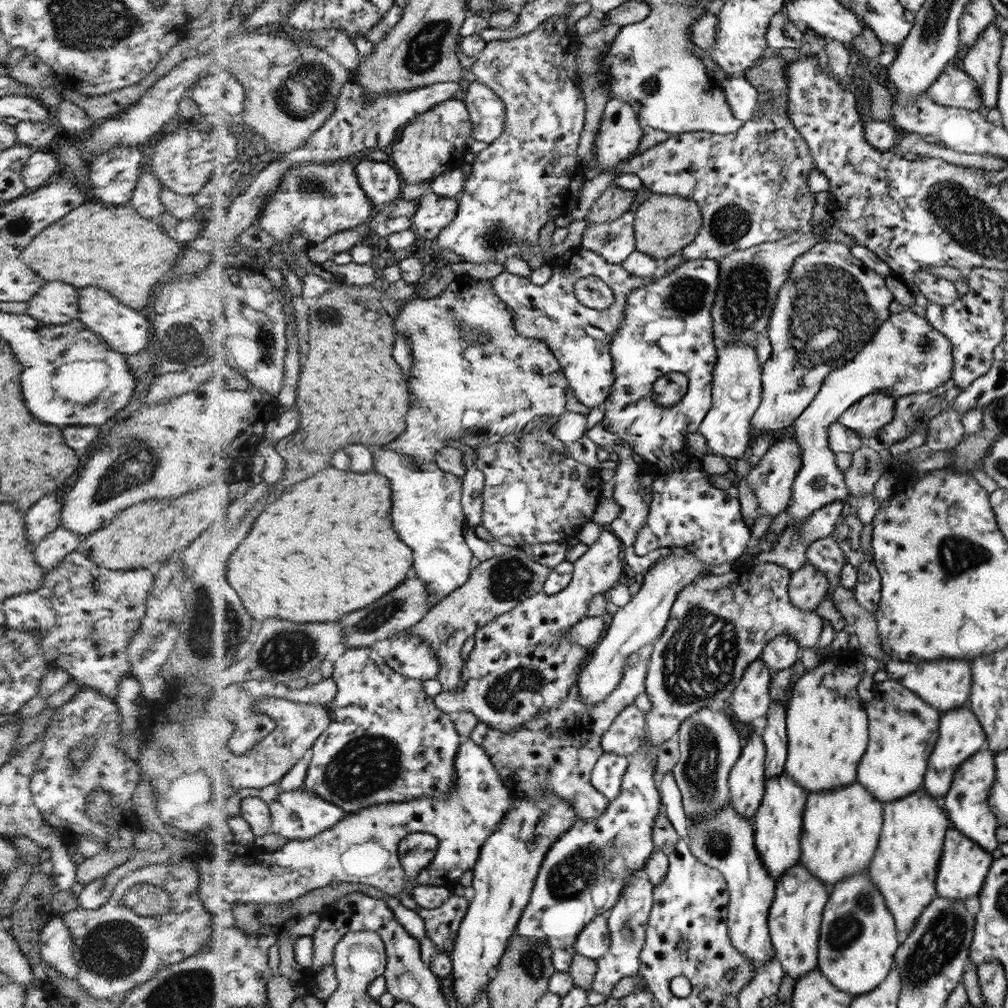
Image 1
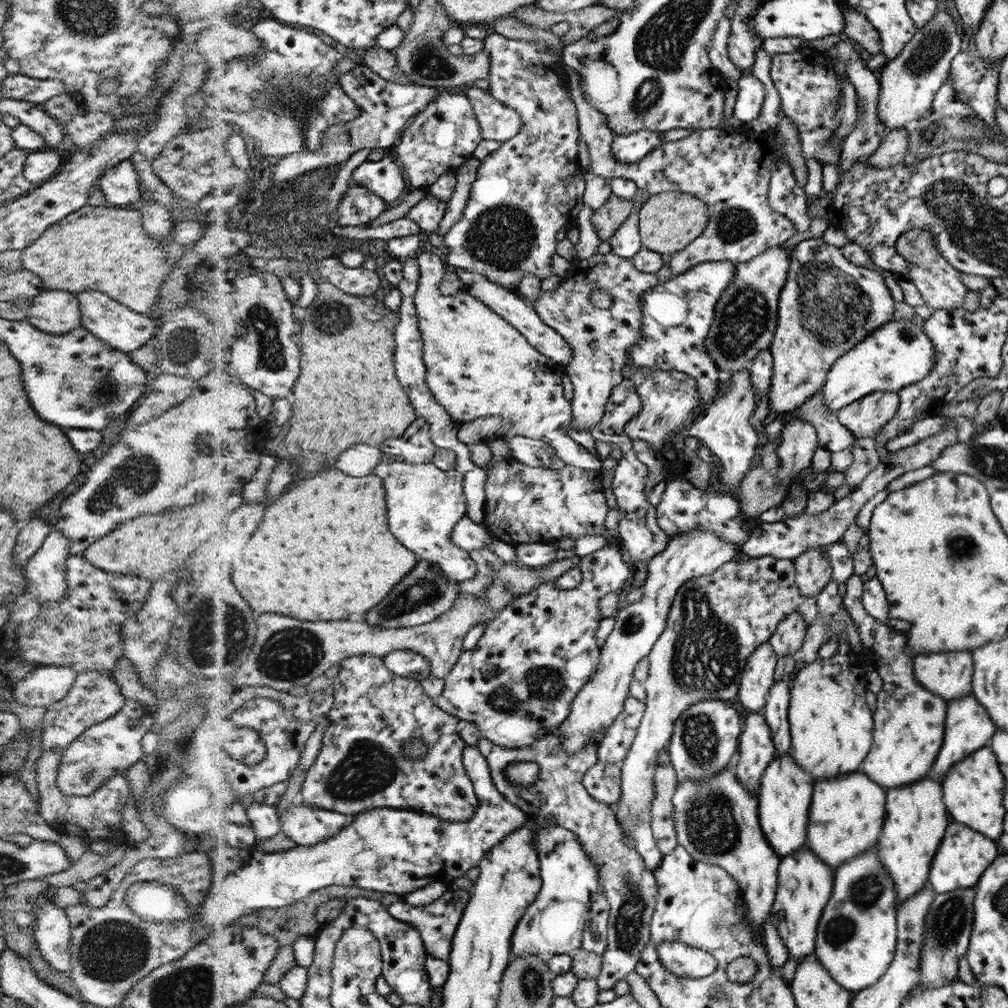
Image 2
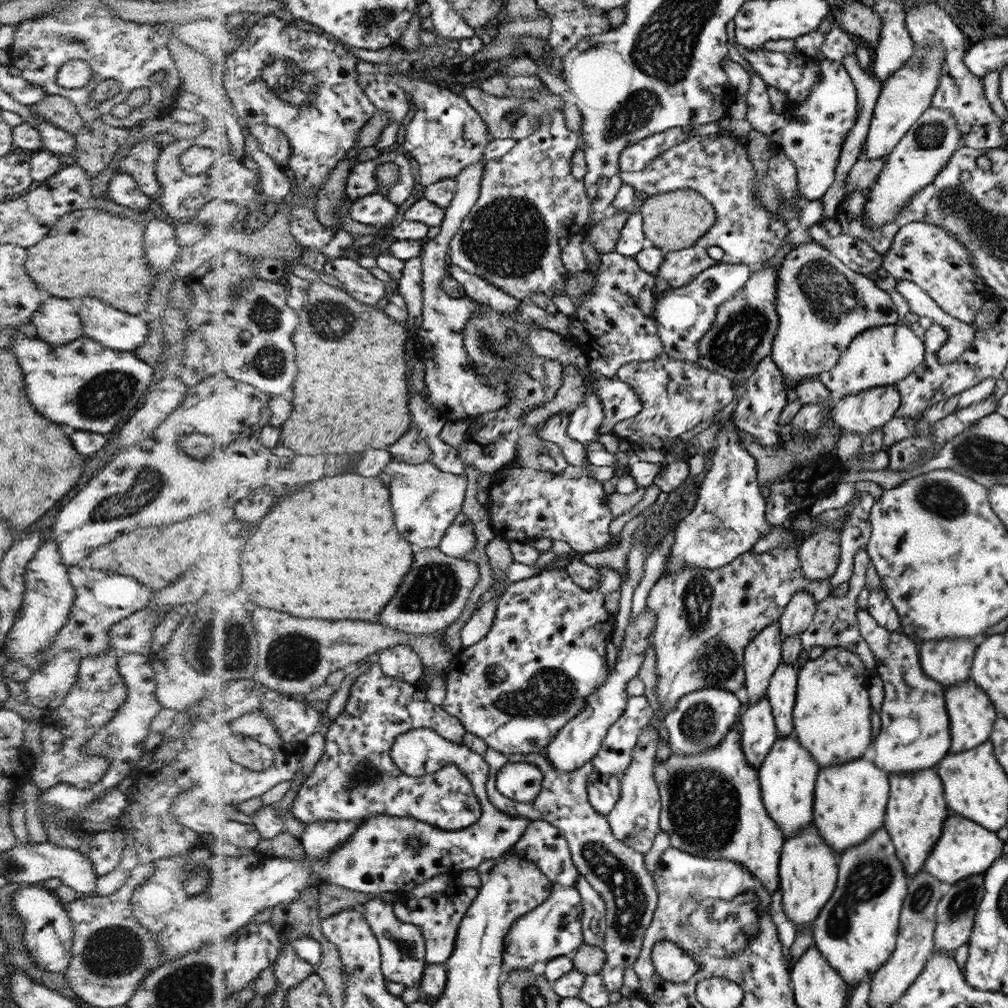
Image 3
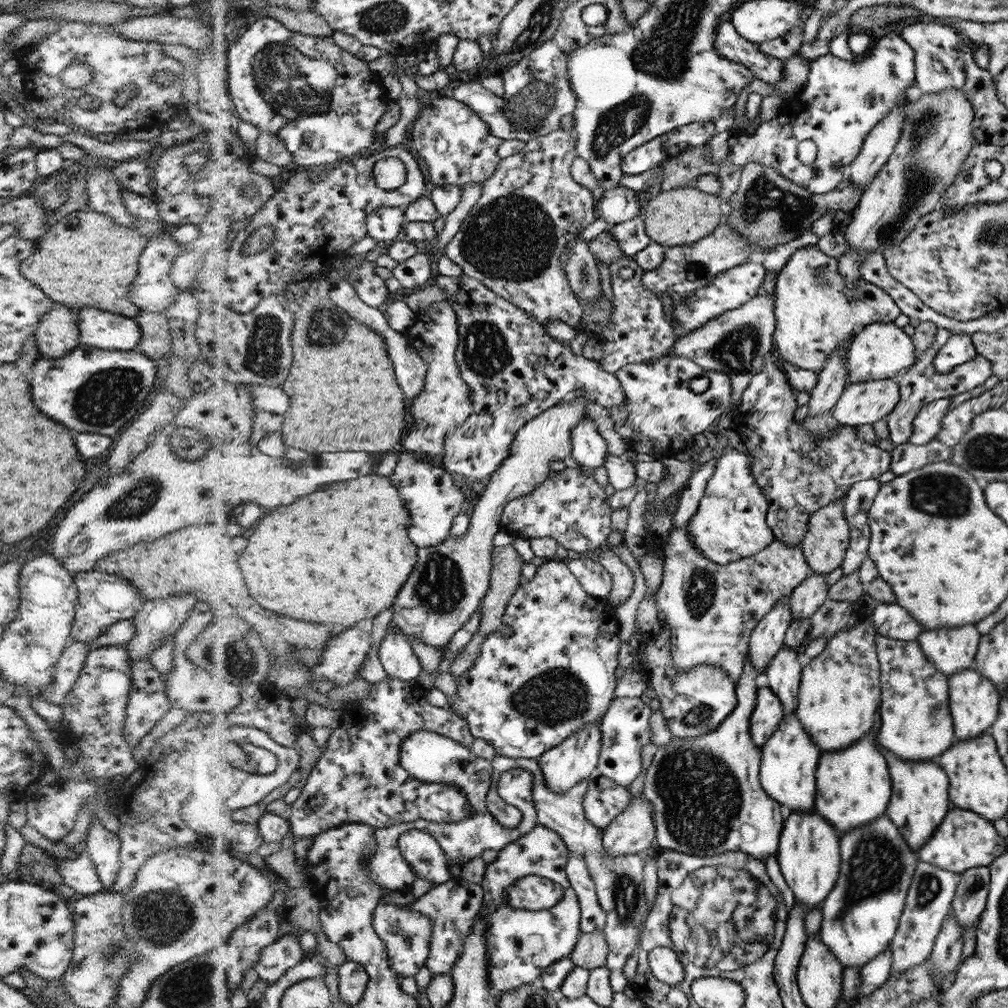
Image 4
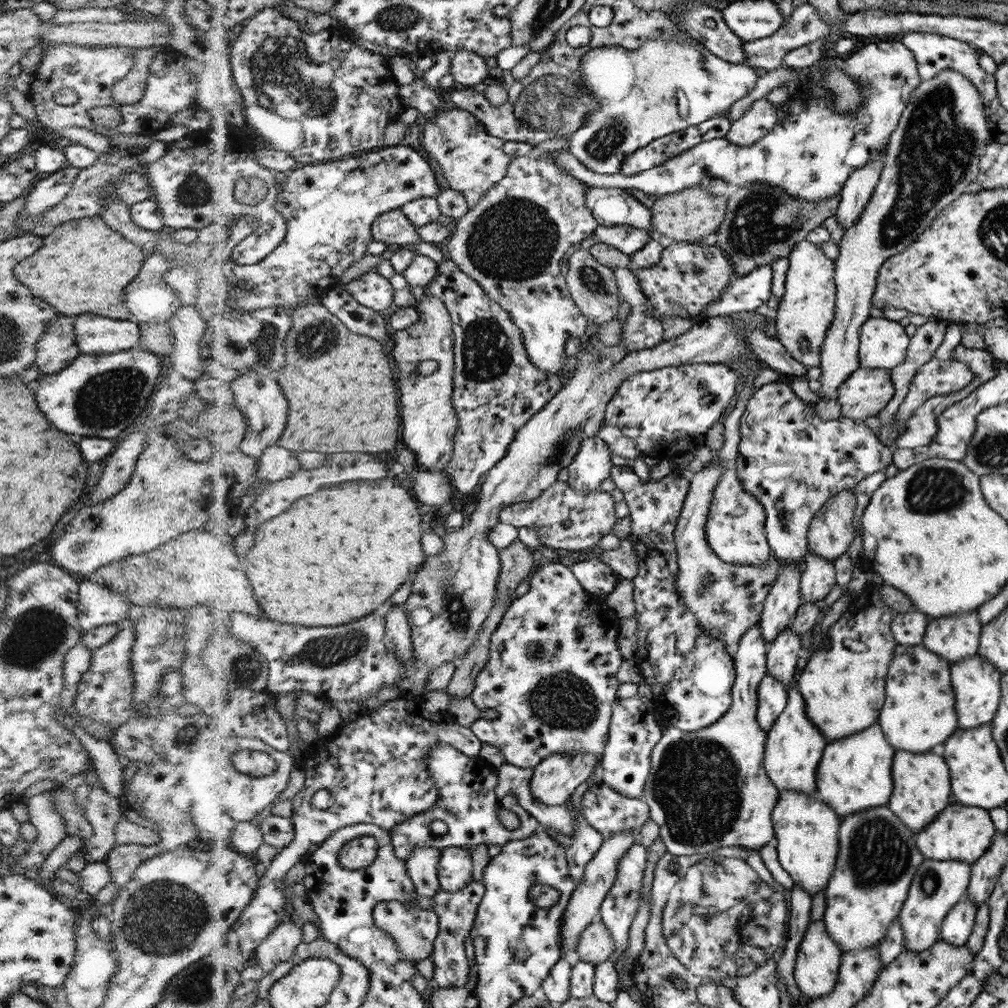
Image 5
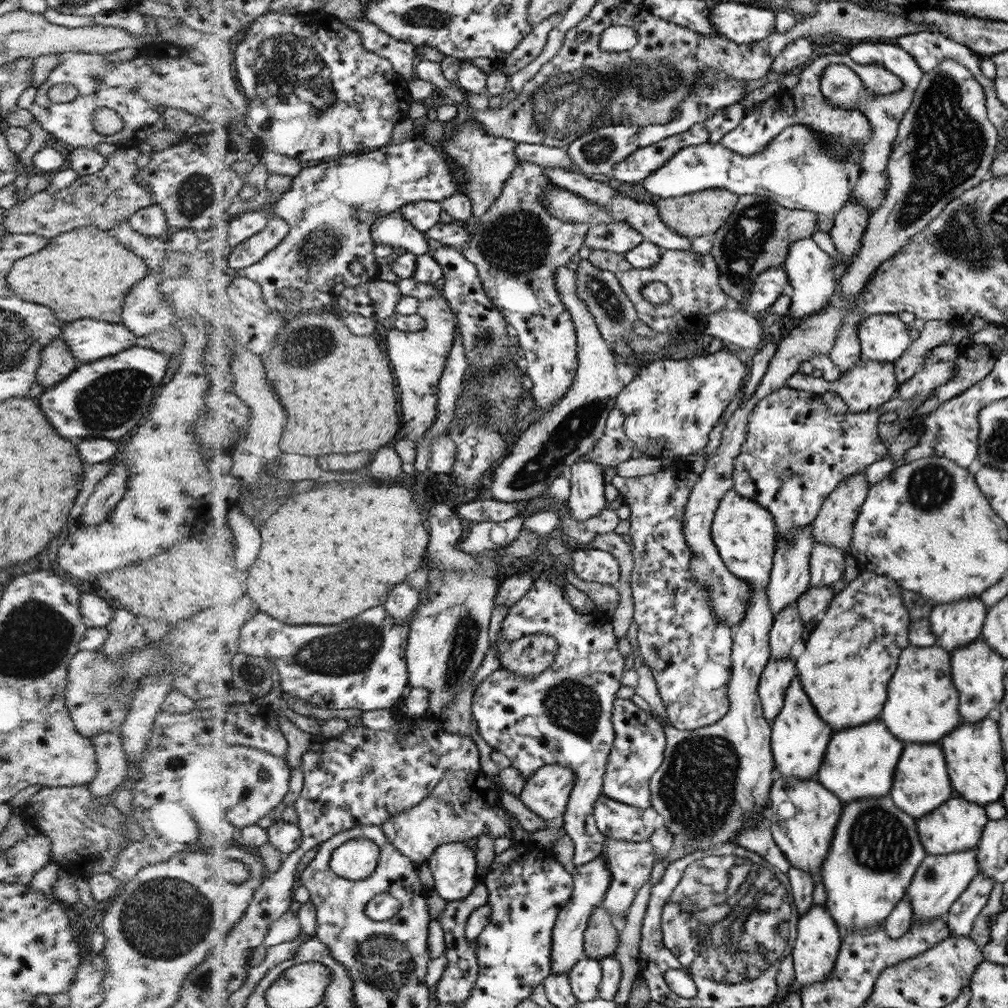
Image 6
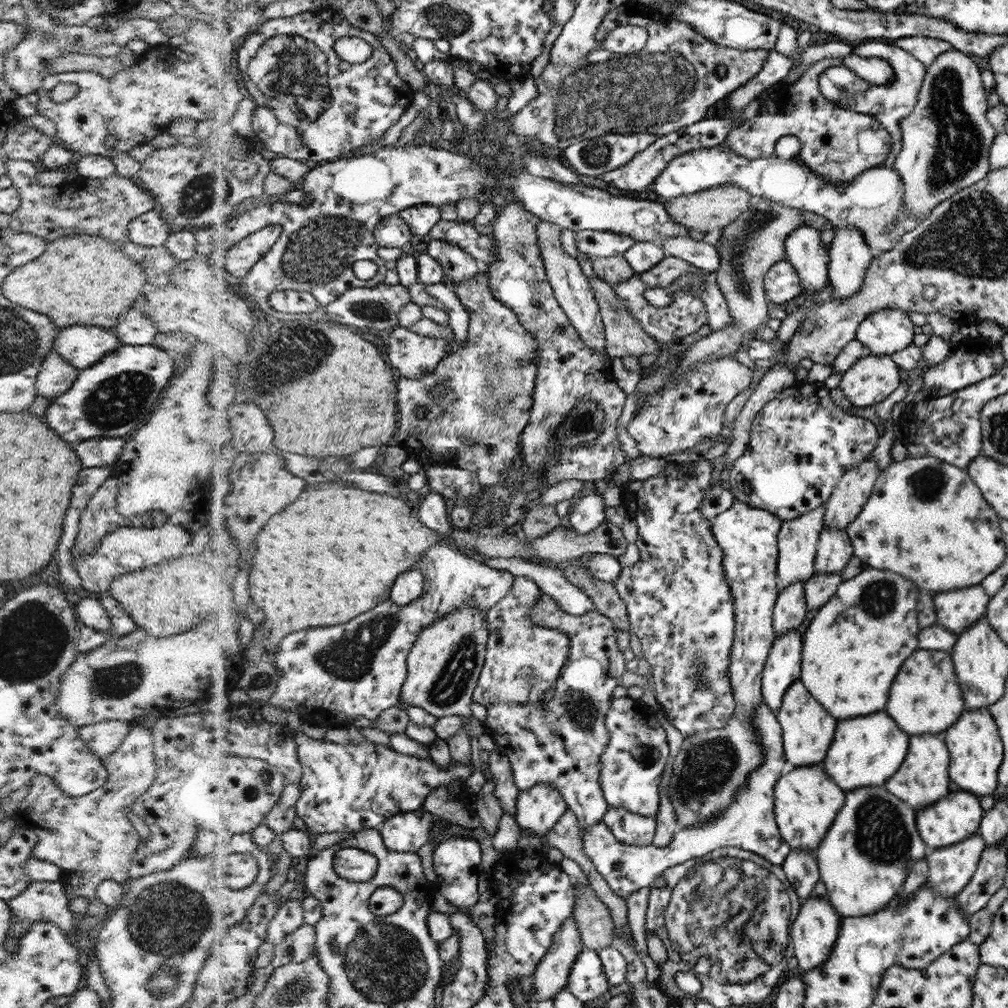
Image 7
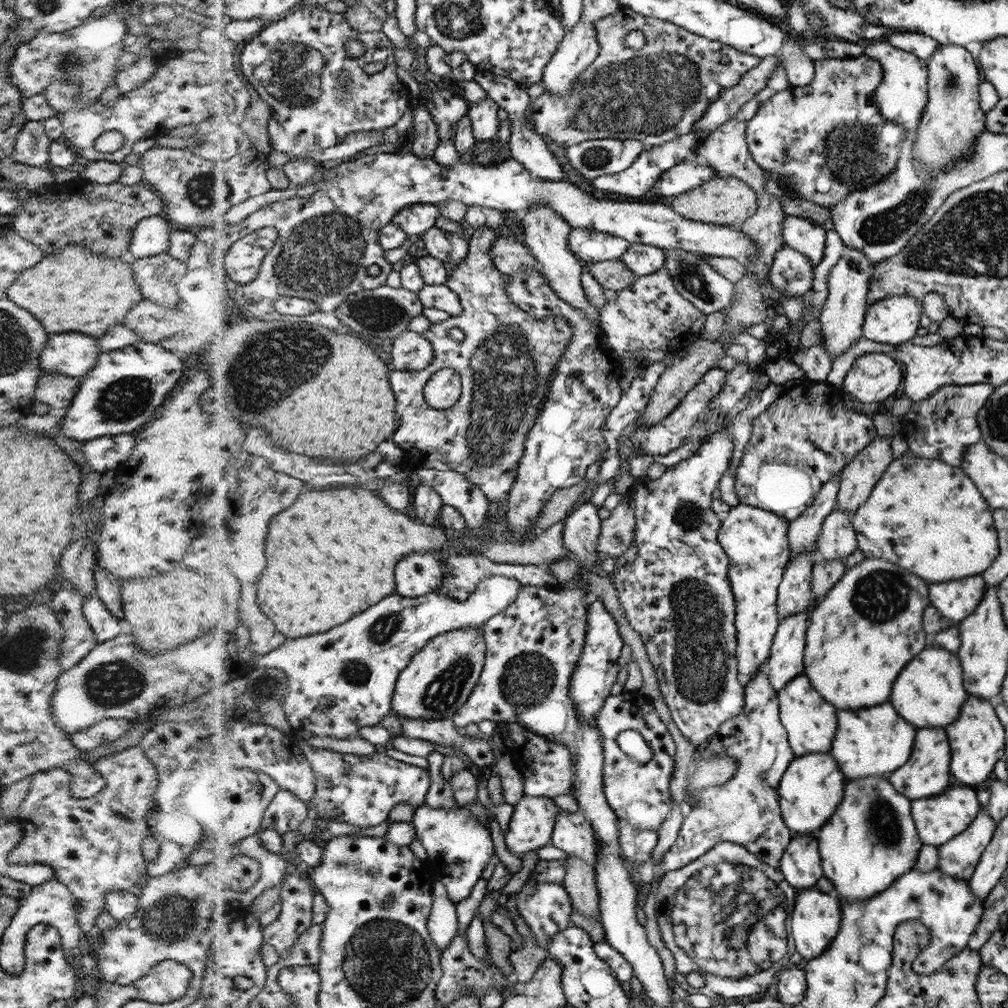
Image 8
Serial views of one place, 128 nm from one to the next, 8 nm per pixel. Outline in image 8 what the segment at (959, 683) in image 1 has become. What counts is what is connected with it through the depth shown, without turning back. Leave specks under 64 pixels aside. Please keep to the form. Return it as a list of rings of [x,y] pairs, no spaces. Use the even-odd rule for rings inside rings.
[[[982,575],[964,580],[930,583],[930,602],[953,624],[966,620],[984,600],[986,584]]]

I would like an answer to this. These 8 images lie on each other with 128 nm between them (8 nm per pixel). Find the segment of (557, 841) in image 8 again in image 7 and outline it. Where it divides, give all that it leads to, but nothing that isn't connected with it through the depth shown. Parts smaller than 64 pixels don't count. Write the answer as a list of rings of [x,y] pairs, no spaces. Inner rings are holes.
[[[764,698],[758,712],[754,712],[754,717],[756,717],[754,725],[757,727],[757,740],[761,740],[761,748],[764,748],[764,763],[750,774],[748,783],[741,788],[736,799],[712,822],[702,823],[701,827],[682,828],[675,834],[672,842],[664,848],[658,848],[653,844],[648,846],[624,844],[602,822],[588,827],[581,834],[583,851],[588,858],[591,858],[596,870],[618,896],[626,900],[640,888],[650,886],[667,868],[676,867],[690,858],[708,855],[709,852],[724,848],[724,846],[735,846],[742,850],[755,852],[772,864],[781,866],[784,864],[792,849],[782,838],[778,828],[776,797],[774,796],[776,784],[788,760],[785,756],[784,729]]]

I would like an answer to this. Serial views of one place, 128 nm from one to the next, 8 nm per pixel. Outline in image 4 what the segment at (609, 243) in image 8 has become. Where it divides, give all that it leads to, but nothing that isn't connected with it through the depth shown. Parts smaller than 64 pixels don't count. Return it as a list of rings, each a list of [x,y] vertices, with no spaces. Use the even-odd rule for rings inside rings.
[[[640,215],[609,228],[625,256],[633,257],[651,243],[645,232],[645,220]]]

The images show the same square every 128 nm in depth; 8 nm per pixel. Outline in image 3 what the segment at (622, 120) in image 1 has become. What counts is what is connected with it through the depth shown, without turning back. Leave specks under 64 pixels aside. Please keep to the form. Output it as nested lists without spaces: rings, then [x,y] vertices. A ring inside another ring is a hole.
[[[694,125],[674,127],[668,131],[647,136],[636,144],[631,144],[620,154],[620,170],[622,172],[641,171],[663,152],[668,151],[669,148],[674,148],[681,142],[686,142],[689,138],[692,138],[695,127]]]

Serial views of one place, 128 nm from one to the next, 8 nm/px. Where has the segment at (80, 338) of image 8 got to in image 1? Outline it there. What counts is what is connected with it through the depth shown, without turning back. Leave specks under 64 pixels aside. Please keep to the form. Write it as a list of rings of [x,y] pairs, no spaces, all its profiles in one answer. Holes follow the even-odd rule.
[[[88,286],[88,288],[77,289],[79,296],[79,319],[93,330],[102,340],[123,355],[133,355],[146,348],[149,342],[148,320],[139,310],[134,310],[126,306],[118,297],[112,296],[110,292],[98,288],[98,286]]]

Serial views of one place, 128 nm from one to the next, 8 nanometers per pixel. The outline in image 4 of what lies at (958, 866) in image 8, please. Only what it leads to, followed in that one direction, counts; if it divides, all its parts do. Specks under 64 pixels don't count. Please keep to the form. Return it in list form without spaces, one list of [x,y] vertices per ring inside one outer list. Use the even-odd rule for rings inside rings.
[[[920,860],[917,862],[917,870],[913,874],[912,886],[909,887],[908,900],[906,900],[905,911],[900,919],[900,927],[890,944],[893,967],[889,978],[898,978],[898,976],[902,978],[904,972],[908,974],[912,968],[924,963],[932,956],[934,944],[950,914],[960,880],[960,873],[935,867],[933,864]]]

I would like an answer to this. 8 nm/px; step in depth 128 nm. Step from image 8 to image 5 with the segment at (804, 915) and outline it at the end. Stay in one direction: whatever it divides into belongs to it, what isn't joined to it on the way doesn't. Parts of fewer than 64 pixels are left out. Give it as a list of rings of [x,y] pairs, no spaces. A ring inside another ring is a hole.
[[[823,920],[810,922],[802,942],[800,942],[800,950],[796,956],[794,965],[794,979],[798,989],[809,999],[818,999],[820,996],[828,996],[833,992],[840,979],[840,946],[825,928]]]

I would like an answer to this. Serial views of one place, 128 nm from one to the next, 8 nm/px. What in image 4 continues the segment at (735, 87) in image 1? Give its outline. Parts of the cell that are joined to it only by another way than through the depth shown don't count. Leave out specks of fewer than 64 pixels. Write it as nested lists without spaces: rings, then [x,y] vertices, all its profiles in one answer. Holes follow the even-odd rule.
[[[887,32],[871,46],[866,53],[867,58],[857,61],[847,61],[842,57],[828,53],[813,60],[809,64],[807,84],[804,86],[802,97],[805,108],[795,114],[778,114],[772,120],[762,121],[751,135],[748,133],[721,132],[707,140],[710,161],[714,164],[731,162],[744,166],[757,162],[762,166],[775,168],[794,184],[801,186],[810,194],[826,194],[840,186],[845,178],[844,168],[848,167],[861,151],[865,138],[870,131],[894,108],[904,105],[906,92],[915,82],[915,52],[902,38],[899,32]],[[802,140],[813,140],[818,148],[817,157],[810,165],[803,164],[796,155],[796,148]]]

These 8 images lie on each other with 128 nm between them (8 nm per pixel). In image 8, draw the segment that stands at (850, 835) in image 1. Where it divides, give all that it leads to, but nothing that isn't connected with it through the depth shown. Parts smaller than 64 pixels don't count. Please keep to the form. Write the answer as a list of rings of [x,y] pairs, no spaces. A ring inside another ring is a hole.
[[[889,701],[862,710],[841,710],[837,735],[833,738],[830,753],[833,754],[847,782],[867,776],[882,776],[898,770],[908,762],[914,746],[914,725],[902,719]]]

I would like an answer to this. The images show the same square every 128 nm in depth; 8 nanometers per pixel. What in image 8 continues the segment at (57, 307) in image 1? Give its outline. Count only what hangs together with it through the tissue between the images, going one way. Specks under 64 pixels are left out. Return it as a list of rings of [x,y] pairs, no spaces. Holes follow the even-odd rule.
[[[41,373],[35,388],[35,398],[54,409],[66,412],[72,399],[78,394],[80,379],[65,374]]]

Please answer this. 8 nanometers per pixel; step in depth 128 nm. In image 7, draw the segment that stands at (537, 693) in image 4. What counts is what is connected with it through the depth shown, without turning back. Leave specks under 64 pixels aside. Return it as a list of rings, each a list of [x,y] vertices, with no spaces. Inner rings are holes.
[[[541,593],[541,602],[531,608],[533,620],[538,625],[555,628],[565,632],[570,637],[570,648],[565,666],[561,670],[560,678],[541,702],[537,704],[520,704],[508,702],[500,704],[494,702],[486,707],[486,722],[483,724],[487,734],[494,740],[497,750],[509,758],[513,768],[513,777],[520,791],[530,790],[538,783],[553,784],[561,795],[569,810],[575,812],[581,834],[588,828],[601,822],[603,815],[609,810],[609,803],[605,799],[600,785],[601,759],[610,740],[610,732],[605,724],[612,708],[611,700],[614,688],[620,685],[620,676],[626,670],[624,656],[616,646],[616,630],[614,624],[598,611],[590,611],[582,616],[572,616],[564,612],[557,602],[547,594]]]

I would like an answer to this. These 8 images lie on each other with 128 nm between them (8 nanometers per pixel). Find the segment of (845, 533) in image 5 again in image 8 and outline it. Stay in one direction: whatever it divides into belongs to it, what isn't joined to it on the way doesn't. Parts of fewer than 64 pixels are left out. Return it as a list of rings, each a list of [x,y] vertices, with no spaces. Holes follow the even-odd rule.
[[[877,436],[840,474],[837,510],[853,514],[866,503],[892,462],[890,438]]]

